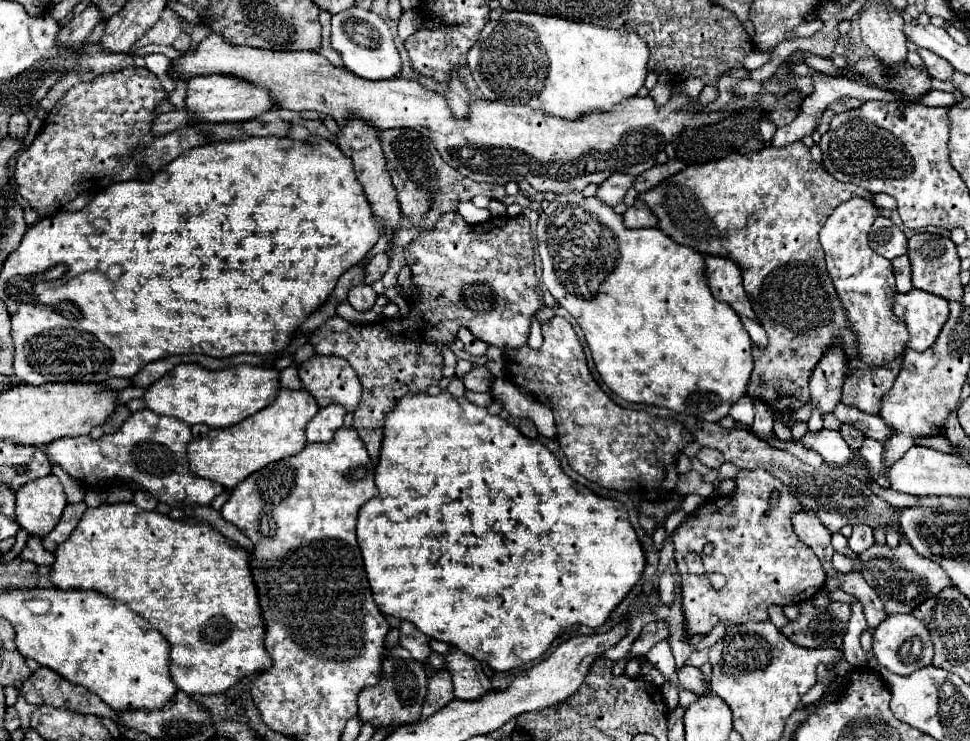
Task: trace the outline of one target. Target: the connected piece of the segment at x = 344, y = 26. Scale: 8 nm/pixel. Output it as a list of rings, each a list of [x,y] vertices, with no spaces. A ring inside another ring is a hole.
[[[359,6],[349,8],[347,12],[339,12],[331,18],[331,46],[341,54],[343,64],[349,72],[355,76],[367,78],[367,80],[387,80],[393,76],[399,76],[401,72],[401,56],[397,52],[397,46],[393,42],[393,34],[389,30],[389,24]]]

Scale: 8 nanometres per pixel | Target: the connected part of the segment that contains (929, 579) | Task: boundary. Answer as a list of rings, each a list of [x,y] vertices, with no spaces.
[[[901,540],[897,548],[889,548],[887,544],[875,542],[871,548],[859,554],[859,560],[863,564],[861,576],[875,592],[879,592],[881,600],[885,600],[885,608],[889,614],[913,612],[915,606],[919,606],[921,602],[935,598],[945,588],[953,586],[943,568],[939,568],[939,564],[935,564],[933,560],[919,556],[911,548],[911,544],[907,544],[907,540]]]

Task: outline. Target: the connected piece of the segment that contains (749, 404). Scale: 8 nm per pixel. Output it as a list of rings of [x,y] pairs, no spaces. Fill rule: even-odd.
[[[743,396],[743,400],[739,400],[735,404],[735,408],[729,410],[729,416],[735,422],[743,422],[743,424],[753,424],[753,414],[755,414],[755,406],[753,406],[753,398],[751,396]]]

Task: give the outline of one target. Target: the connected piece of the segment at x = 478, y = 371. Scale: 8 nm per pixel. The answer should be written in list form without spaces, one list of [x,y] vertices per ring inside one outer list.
[[[475,366],[471,372],[463,376],[463,384],[471,392],[489,392],[489,384],[491,384],[489,370],[485,366]]]

